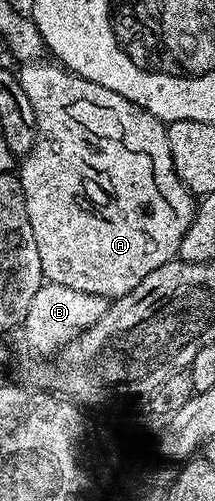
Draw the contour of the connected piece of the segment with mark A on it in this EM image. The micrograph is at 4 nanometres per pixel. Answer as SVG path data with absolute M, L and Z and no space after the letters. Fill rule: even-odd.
M47 60L29 61L21 64L18 76L22 83L22 91L26 91L26 99L30 99L30 107L34 107L34 119L36 120L36 142L34 147L18 165L20 186L26 199L26 215L30 215L30 227L34 227L34 243L38 243L38 259L42 259L42 271L48 281L62 283L62 287L74 287L74 291L86 291L90 295L102 295L109 299L125 297L150 271L158 271L167 261L177 260L180 244L187 229L191 225L192 218L196 214L197 202L194 194L180 182L174 167L174 159L170 155L170 143L168 142L168 130L165 122L158 120L154 115L147 113L142 107L130 103L118 91L110 91L98 83L90 83L86 79L68 72L59 64L47 65ZM108 161L116 169L124 165L128 173L132 173L132 181L107 181L104 176L108 173Z

